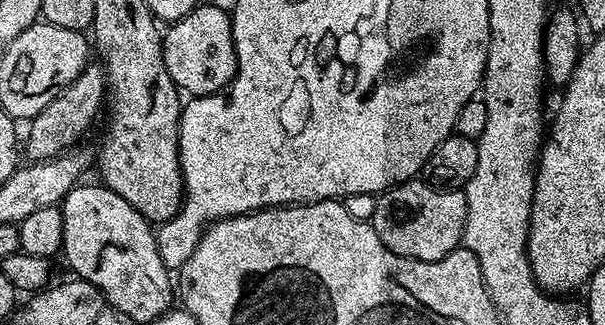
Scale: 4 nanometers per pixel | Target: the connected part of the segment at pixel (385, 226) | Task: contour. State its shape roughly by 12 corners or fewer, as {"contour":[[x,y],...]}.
{"contour":[[423,180],[378,197],[379,240],[404,258],[462,245],[467,200]]}

